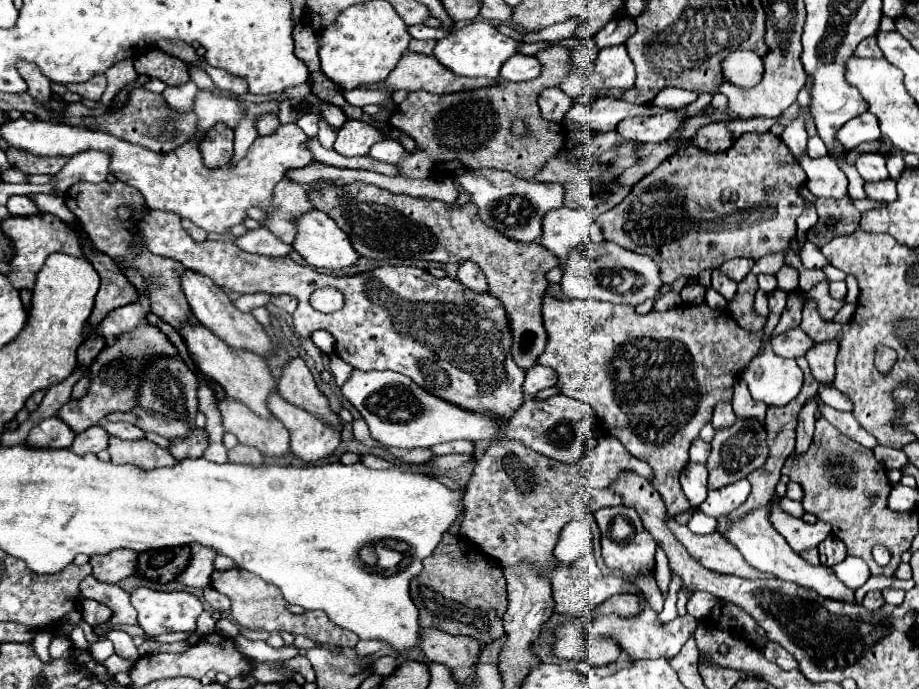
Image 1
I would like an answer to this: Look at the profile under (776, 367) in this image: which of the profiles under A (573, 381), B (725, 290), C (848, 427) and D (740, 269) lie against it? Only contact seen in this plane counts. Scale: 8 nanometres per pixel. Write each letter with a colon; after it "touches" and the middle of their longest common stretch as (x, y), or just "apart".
A: touches (748, 363)
B: apart
C: apart
D: apart

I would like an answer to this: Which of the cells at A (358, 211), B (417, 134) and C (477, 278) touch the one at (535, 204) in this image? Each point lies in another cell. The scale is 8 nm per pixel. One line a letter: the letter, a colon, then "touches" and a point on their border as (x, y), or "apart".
A: touches (498, 230)
B: touches (502, 170)
C: apart

